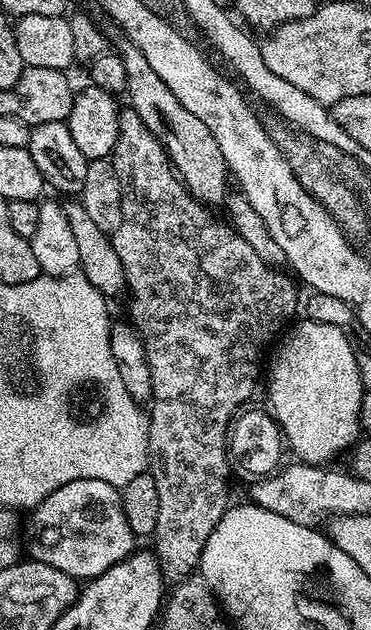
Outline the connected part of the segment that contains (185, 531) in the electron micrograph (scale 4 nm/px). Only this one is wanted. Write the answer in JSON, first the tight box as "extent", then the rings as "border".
{"extent":[110,107,301,583],"border":[[[129,107],[120,108],[119,111],[119,134],[117,135],[117,143],[115,144],[115,150],[110,155],[110,160],[114,162],[116,175],[120,181],[120,187],[123,188],[123,198],[121,199],[121,215],[123,216],[123,221],[120,223],[119,226],[115,229],[114,232],[110,234],[111,239],[111,246],[115,248],[117,251],[117,259],[121,261],[121,267],[123,268],[123,280],[125,282],[125,289],[126,292],[129,294],[131,292],[131,317],[130,320],[133,322],[136,329],[139,330],[142,339],[143,339],[143,346],[145,347],[145,351],[147,352],[147,362],[149,363],[149,371],[151,372],[151,378],[153,379],[153,387],[151,388],[151,396],[153,400],[150,402],[149,405],[149,416],[148,416],[148,425],[150,427],[150,435],[149,435],[149,443],[150,447],[148,449],[148,456],[149,456],[149,472],[155,479],[155,484],[157,485],[157,492],[159,494],[159,513],[157,514],[157,523],[155,525],[155,529],[151,536],[151,542],[153,542],[152,550],[155,554],[155,557],[158,559],[159,563],[159,570],[163,572],[163,580],[167,583],[178,583],[185,580],[187,577],[192,576],[198,570],[199,567],[199,555],[203,553],[204,543],[207,542],[209,539],[209,535],[212,534],[213,528],[220,522],[221,518],[227,512],[229,508],[229,504],[231,499],[229,499],[229,467],[231,468],[231,461],[229,458],[229,432],[230,426],[236,413],[243,407],[248,404],[246,403],[247,400],[251,397],[251,392],[255,389],[255,380],[259,377],[259,360],[263,357],[263,345],[267,345],[270,343],[271,340],[275,337],[275,332],[278,329],[283,328],[289,321],[290,317],[294,315],[295,308],[300,308],[301,305],[301,297],[299,301],[299,293],[295,290],[296,282],[292,280],[290,276],[282,277],[281,272],[276,271],[272,266],[267,265],[264,259],[261,259],[261,256],[257,255],[257,252],[253,251],[253,248],[249,247],[248,243],[239,235],[235,230],[232,228],[230,224],[223,223],[223,225],[218,225],[217,222],[211,221],[211,213],[212,210],[208,208],[208,206],[204,205],[202,201],[198,201],[195,197],[191,196],[191,192],[187,190],[183,186],[182,181],[179,179],[178,173],[175,172],[175,166],[171,164],[170,161],[167,160],[167,152],[163,150],[163,145],[161,144],[158,139],[153,136],[153,134],[147,130],[145,127],[145,123],[141,123],[141,119],[137,115],[137,111],[133,111]]]}

